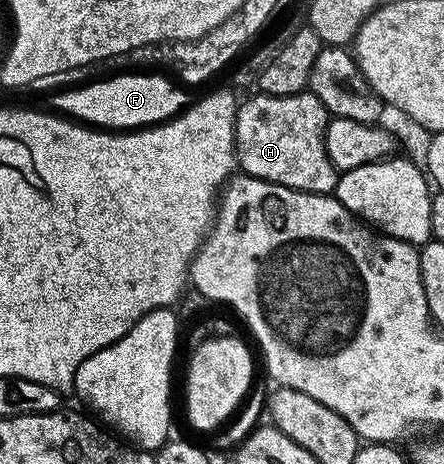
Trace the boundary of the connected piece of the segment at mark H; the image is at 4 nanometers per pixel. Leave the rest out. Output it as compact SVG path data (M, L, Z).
M308 91L286 97L263 92L258 92L256 96L249 97L246 101L244 98L237 106L233 148L240 172L304 193L332 194L337 188L339 170L333 166L325 150L325 128L330 123L331 114L323 107L323 103L319 103L317 96Z

